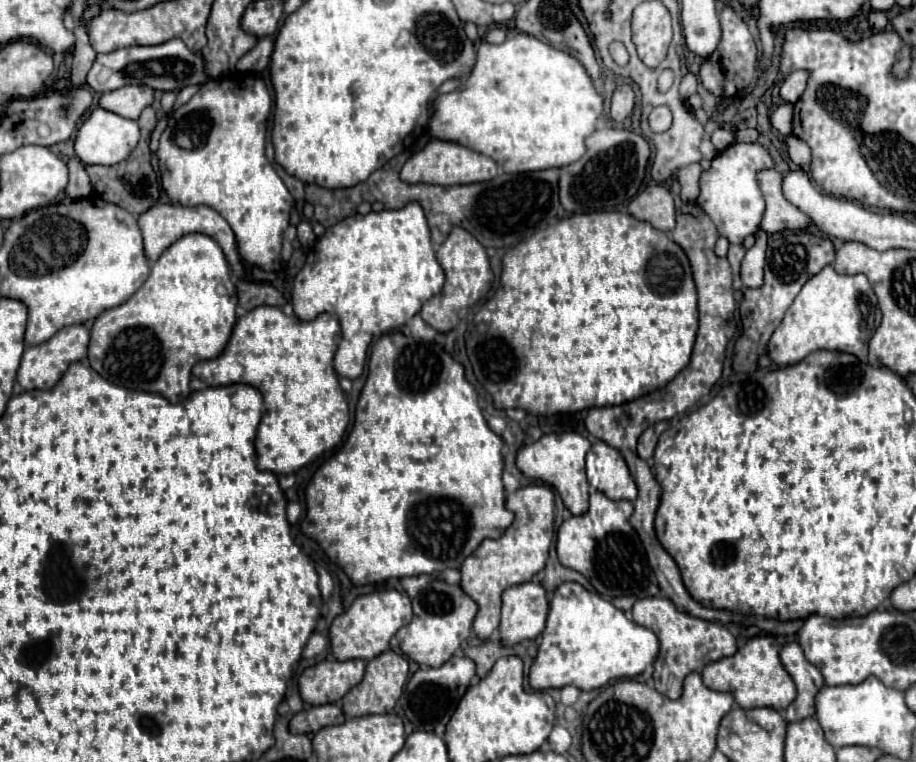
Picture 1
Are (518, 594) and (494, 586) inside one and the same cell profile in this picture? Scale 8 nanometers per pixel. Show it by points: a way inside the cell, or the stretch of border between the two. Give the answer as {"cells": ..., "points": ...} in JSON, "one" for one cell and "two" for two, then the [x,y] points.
{"cells":"two","points":[[497,633],[501,618],[501,597],[505,589],[537,578]]}

